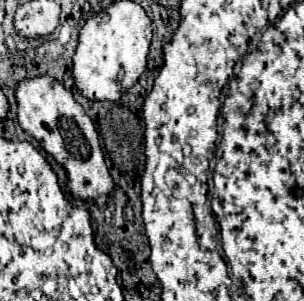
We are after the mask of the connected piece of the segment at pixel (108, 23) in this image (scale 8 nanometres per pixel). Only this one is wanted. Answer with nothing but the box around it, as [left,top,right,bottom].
[74,1,152,101]

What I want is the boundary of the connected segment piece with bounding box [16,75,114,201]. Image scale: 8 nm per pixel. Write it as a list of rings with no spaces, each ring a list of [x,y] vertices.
[[[42,75],[20,81],[16,89],[16,101],[20,127],[64,167],[68,175],[66,189],[70,191],[70,195],[80,201],[96,201],[98,197],[110,197],[114,191],[114,181],[104,163],[98,131],[86,111],[74,101],[72,93],[64,89],[64,85],[56,79]]]

